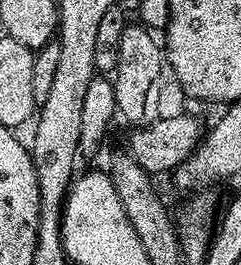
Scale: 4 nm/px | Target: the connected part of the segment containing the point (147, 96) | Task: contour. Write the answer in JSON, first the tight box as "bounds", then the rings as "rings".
{"bounds":[112,22,168,128],"rings":[[[141,22],[127,23],[126,29],[120,34],[120,54],[116,58],[116,66],[112,73],[116,90],[116,112],[119,117],[130,123],[134,128],[143,128],[152,122],[162,119],[162,91],[168,80],[168,65],[164,59],[164,48],[147,25]]]}

